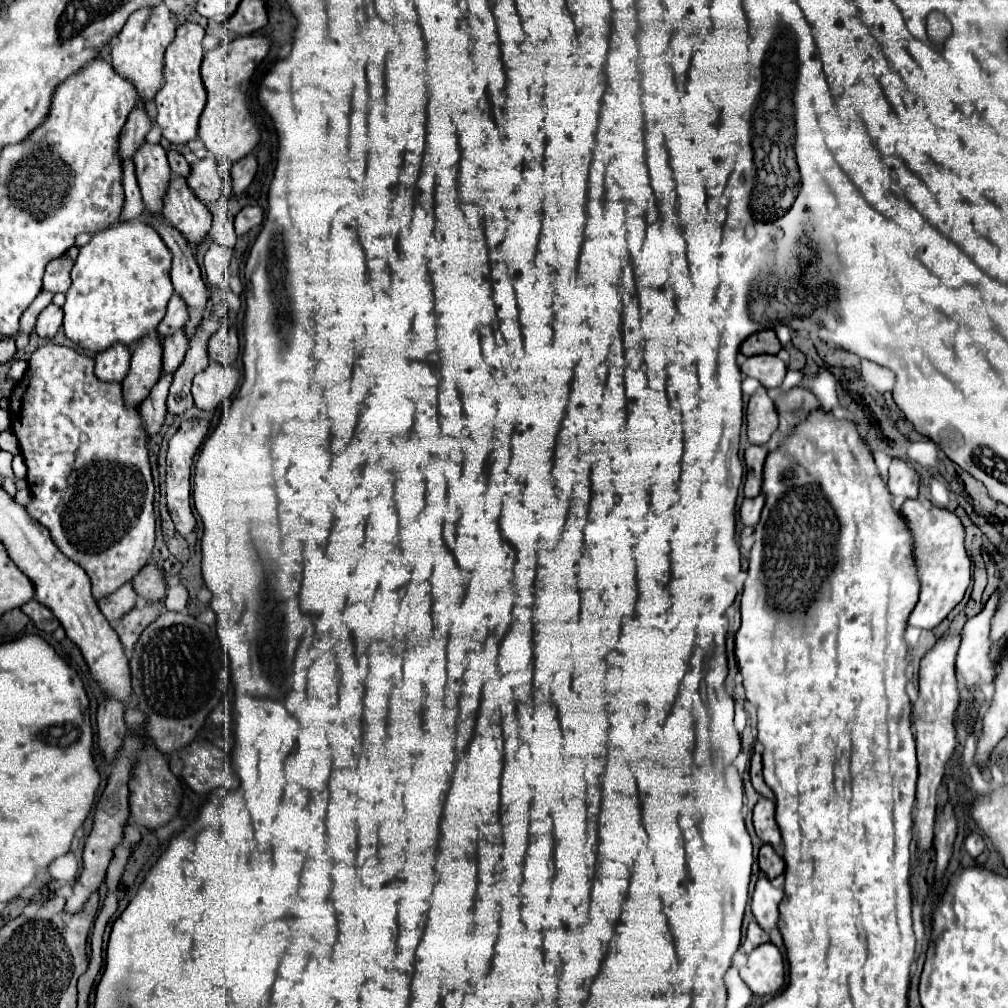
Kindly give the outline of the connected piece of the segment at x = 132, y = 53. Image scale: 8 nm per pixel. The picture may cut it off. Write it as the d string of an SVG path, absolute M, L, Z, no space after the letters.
M165 4L157 6L145 6L129 16L123 30L119 32L119 44L113 44L111 58L117 72L127 76L135 88L141 100L151 102L157 90L161 88L161 68L163 68L163 52L175 38L175 16Z

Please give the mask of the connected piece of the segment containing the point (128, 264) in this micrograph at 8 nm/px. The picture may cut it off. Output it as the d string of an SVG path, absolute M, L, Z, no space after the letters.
M143 220L115 222L113 226L95 232L91 242L79 250L79 258L71 272L73 284L67 290L67 302L63 306L63 328L65 336L81 348L99 352L95 354L97 378L121 382L127 376L131 364L129 346L157 328L165 316L167 302L173 296L169 268L169 248Z

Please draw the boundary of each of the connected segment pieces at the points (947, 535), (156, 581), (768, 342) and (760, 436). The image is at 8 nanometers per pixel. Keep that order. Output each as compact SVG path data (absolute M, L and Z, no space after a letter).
M905 500L899 514L913 536L913 558L921 582L919 602L911 612L907 624L923 630L933 630L963 600L965 590L971 582L971 560L963 548L965 532L953 512L937 508L929 500Z
M151 562L131 582L133 582L133 588L137 588L137 594L139 594L139 602L137 602L139 608L141 608L141 604L151 602L151 600L163 600L165 594L167 594L161 570Z
M761 330L753 336L749 336L741 344L743 356L757 356L757 354L777 354L781 350L781 342L777 340L773 330Z
M759 388L747 402L747 436L751 444L765 444L777 430L777 408L767 396L765 388Z

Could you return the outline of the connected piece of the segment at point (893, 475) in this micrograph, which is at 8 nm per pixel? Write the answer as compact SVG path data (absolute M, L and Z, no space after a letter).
M893 460L889 466L889 492L893 496L917 498L919 474L915 468L903 460Z

